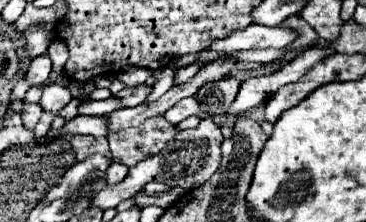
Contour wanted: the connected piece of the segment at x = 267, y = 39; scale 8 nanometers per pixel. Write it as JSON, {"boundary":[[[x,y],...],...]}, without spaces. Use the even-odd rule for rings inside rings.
{"boundary":[[[253,24],[241,32],[233,32],[229,38],[213,42],[211,52],[231,54],[237,50],[255,50],[255,48],[285,48],[297,38],[297,32],[291,28],[269,28],[261,24]]]}

